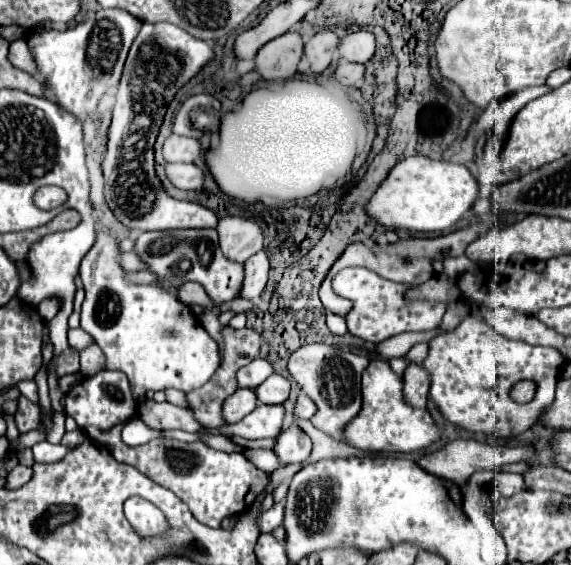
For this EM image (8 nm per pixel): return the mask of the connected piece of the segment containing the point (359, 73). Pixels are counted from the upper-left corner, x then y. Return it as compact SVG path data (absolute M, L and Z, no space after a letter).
M343 60L337 64L333 78L343 86L361 86L363 84L363 64L343 64Z

